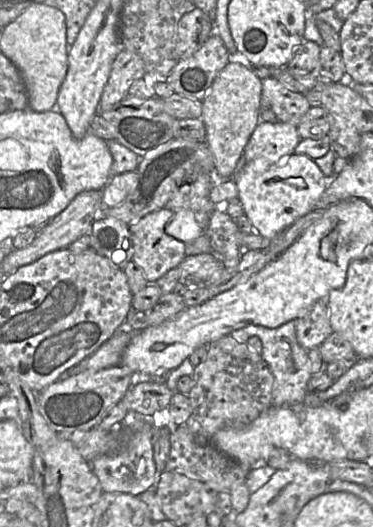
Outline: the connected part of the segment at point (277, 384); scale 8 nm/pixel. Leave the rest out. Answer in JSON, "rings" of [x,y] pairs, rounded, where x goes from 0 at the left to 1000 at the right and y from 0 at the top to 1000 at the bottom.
{"rings":[[[780,607],[780,609],[772,609],[767,611],[764,615],[743,620],[743,622],[718,622],[718,620],[708,620],[708,619],[697,619],[697,617],[665,617],[665,619],[657,619],[651,622],[643,622],[643,624],[635,624],[635,626],[627,626],[619,634],[617,634],[622,639],[627,639],[638,649],[646,649],[646,651],[660,651],[662,653],[662,647],[670,639],[676,638],[689,638],[694,639],[694,643],[700,645],[702,649],[702,668],[700,668],[700,677],[705,679],[705,683],[718,691],[721,698],[724,698],[724,704],[727,708],[732,710],[732,715],[735,715],[735,727],[732,727],[732,738],[729,738],[729,759],[732,759],[732,769],[737,772],[753,772],[753,770],[810,770],[818,767],[818,759],[820,759],[820,748],[826,746],[853,746],[853,744],[828,744],[823,740],[823,729],[826,729],[826,723],[831,721],[834,713],[839,712],[836,706],[834,706],[834,693],[831,693],[831,685],[828,685],[828,679],[826,679],[826,672],[823,672],[823,664],[815,662],[799,649],[799,643],[796,643],[796,634],[794,634],[794,609],[788,607]]]}

